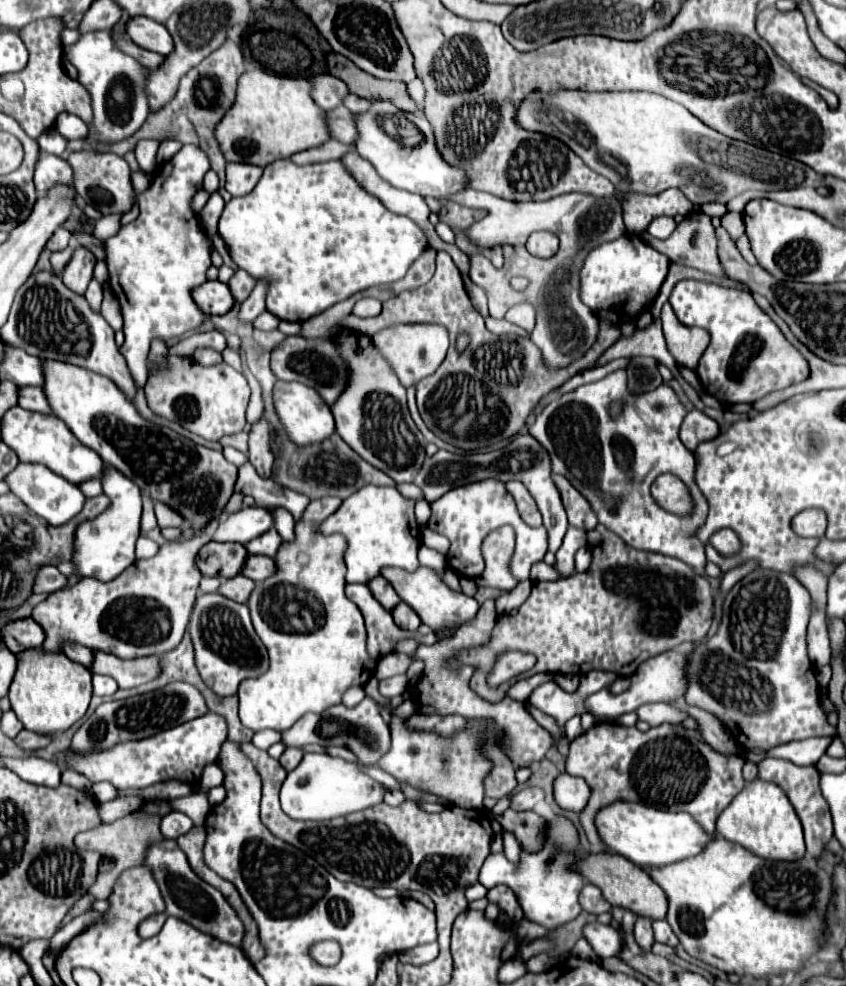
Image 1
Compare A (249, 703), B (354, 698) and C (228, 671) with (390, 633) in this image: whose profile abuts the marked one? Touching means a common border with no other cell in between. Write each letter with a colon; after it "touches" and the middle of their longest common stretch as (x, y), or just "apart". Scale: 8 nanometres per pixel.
A: touches (363, 621)
B: apart
C: apart

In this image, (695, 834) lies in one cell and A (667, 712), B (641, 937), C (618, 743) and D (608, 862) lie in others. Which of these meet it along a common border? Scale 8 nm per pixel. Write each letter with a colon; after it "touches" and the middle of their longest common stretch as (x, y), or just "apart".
A: apart
B: apart
C: touches (648, 806)
D: touches (628, 859)

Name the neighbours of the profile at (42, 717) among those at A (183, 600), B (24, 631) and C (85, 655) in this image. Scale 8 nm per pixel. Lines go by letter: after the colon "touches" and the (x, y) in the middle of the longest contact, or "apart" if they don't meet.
A: touches (50, 652)
B: touches (29, 649)
C: touches (76, 661)

